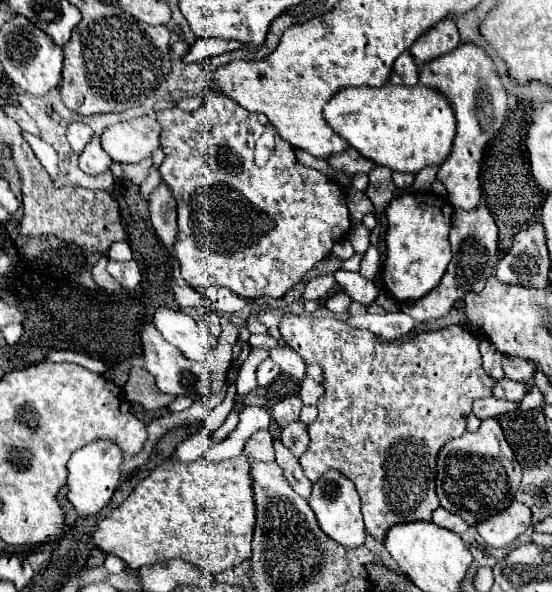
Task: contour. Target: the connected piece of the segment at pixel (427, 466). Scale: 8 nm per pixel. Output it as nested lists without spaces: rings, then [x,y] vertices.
[[[283,313],[281,321],[279,321],[279,331],[283,335],[283,339],[293,345],[293,349],[307,361],[313,365],[319,365],[323,369],[323,389],[325,395],[317,401],[317,409],[319,415],[317,419],[307,427],[311,443],[307,447],[307,451],[299,457],[299,463],[307,475],[309,481],[317,481],[327,469],[339,469],[345,477],[349,477],[355,487],[357,493],[361,497],[361,513],[365,519],[365,529],[377,539],[383,541],[385,539],[385,531],[395,525],[395,523],[405,523],[405,521],[429,521],[431,513],[439,507],[439,499],[435,495],[435,473],[437,473],[437,453],[443,449],[443,445],[455,437],[461,437],[467,431],[467,415],[471,415],[473,409],[473,401],[483,399],[483,397],[491,397],[493,395],[493,387],[497,383],[497,379],[493,379],[481,365],[481,355],[479,355],[479,339],[465,327],[461,325],[449,325],[445,329],[439,331],[431,331],[431,333],[419,333],[407,341],[393,341],[393,343],[383,343],[381,339],[377,339],[373,333],[365,331],[365,329],[355,329],[351,325],[347,325],[345,321],[329,315],[329,317],[313,317],[313,315],[297,315],[297,313]]]

